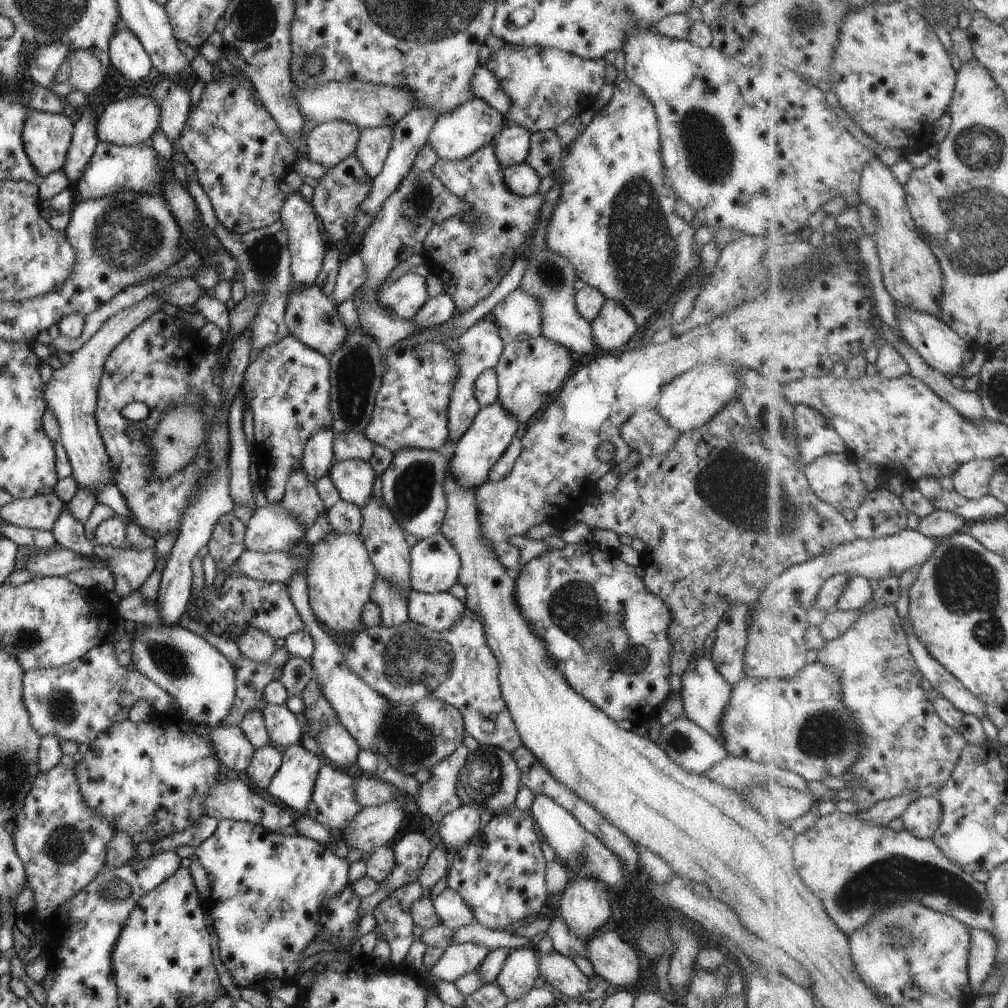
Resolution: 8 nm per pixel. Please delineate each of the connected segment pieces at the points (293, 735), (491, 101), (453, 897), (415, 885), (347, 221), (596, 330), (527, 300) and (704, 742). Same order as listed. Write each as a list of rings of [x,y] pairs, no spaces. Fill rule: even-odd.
[[[264,704],[261,714],[265,722],[265,729],[269,734],[270,745],[282,749],[291,744],[300,743],[301,728],[296,714],[289,712],[286,704]]]
[[[480,65],[475,68],[475,74],[471,76],[471,92],[473,92],[473,97],[485,100],[501,116],[504,118],[507,116],[511,108],[511,100],[503,92],[491,70]]]
[[[444,888],[431,902],[433,912],[437,914],[440,924],[449,930],[475,923],[471,910],[467,908],[459,894],[451,888]]]
[[[409,882],[395,888],[371,910],[375,918],[375,935],[381,936],[389,946],[391,965],[400,968],[413,941],[413,925],[409,908],[422,896],[419,882]]]
[[[352,153],[345,156],[341,162],[337,162],[335,166],[325,167],[323,176],[316,182],[313,194],[308,202],[311,204],[314,214],[321,220],[321,226],[327,232],[329,240],[335,245],[351,232],[351,228],[355,224],[353,218],[355,218],[355,212],[357,212],[357,206],[369,194],[370,179],[367,177],[367,172],[361,168],[355,154]]]
[[[605,298],[590,326],[593,342],[607,352],[621,348],[637,330],[631,314],[613,298]]]
[[[521,288],[501,298],[489,313],[499,339],[505,344],[540,335],[543,326],[541,302]]]
[[[684,716],[661,726],[655,744],[681,769],[697,775],[727,756],[718,740]]]

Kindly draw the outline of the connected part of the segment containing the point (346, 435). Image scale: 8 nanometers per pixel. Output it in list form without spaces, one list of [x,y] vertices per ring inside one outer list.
[[[339,432],[334,434],[332,442],[331,464],[339,462],[339,460],[361,460],[368,462],[373,456],[373,446],[371,442],[364,438],[362,433],[357,432]]]

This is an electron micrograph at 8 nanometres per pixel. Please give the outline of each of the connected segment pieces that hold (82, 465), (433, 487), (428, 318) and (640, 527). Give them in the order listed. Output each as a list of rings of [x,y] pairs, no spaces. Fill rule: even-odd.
[[[147,295],[141,302],[129,308],[123,308],[117,314],[107,318],[99,330],[85,341],[79,350],[69,354],[68,362],[61,364],[57,370],[51,370],[51,380],[41,388],[45,408],[51,411],[57,420],[59,442],[63,446],[71,468],[70,476],[74,478],[78,488],[93,490],[93,494],[97,495],[105,488],[111,474],[109,458],[97,431],[94,416],[96,395],[105,358],[139,322],[143,322],[153,312],[158,312],[165,303],[165,300],[159,296]]]
[[[407,448],[407,450],[397,450],[389,466],[379,476],[381,500],[385,508],[391,512],[397,526],[403,530],[403,534],[411,534],[417,540],[423,540],[440,533],[446,508],[441,488],[445,478],[445,466],[447,460],[441,456],[441,451]]]
[[[440,293],[435,298],[428,298],[410,320],[417,328],[435,327],[449,321],[453,312],[455,312],[455,306],[451,296]]]
[[[737,399],[732,400],[723,406],[719,412],[715,412],[707,422],[702,426],[696,427],[694,430],[687,430],[686,432],[679,433],[675,438],[674,444],[665,452],[665,454],[655,454],[655,456],[640,457],[639,462],[629,468],[627,472],[623,472],[618,476],[619,482],[613,490],[613,494],[601,493],[598,495],[597,504],[584,503],[577,512],[574,514],[575,522],[581,522],[592,532],[595,528],[603,528],[603,530],[611,530],[617,536],[630,536],[631,539],[639,539],[644,543],[644,550],[641,552],[640,560],[641,566],[645,570],[643,578],[640,578],[643,585],[650,594],[655,594],[659,601],[662,601],[669,614],[671,614],[671,622],[667,628],[669,634],[669,642],[671,642],[671,658],[669,658],[669,680],[670,693],[679,694],[681,690],[681,674],[688,668],[691,662],[691,655],[695,650],[703,647],[703,642],[713,632],[723,610],[727,610],[729,606],[737,604],[745,604],[752,607],[758,598],[758,595],[763,591],[767,580],[771,577],[782,577],[783,572],[815,558],[821,556],[837,546],[847,544],[847,542],[855,542],[859,536],[855,534],[854,527],[851,522],[840,514],[830,503],[824,502],[815,492],[811,489],[808,479],[804,472],[801,472],[795,462],[791,462],[789,458],[782,451],[772,453],[771,450],[765,450],[763,444],[759,442],[747,416],[745,416],[743,404]]]

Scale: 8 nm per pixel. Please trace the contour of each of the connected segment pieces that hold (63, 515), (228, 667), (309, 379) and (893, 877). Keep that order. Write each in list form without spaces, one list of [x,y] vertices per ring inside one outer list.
[[[66,503],[63,504],[63,510],[59,512],[59,516],[55,516],[50,532],[59,547],[77,552],[89,560],[95,560],[93,543],[85,538],[83,524],[71,516]]]
[[[132,625],[132,629],[135,629],[131,640],[131,661],[134,661],[134,669],[139,670],[143,676],[175,700],[176,709],[184,721],[208,729],[219,725],[229,714],[235,700],[235,668],[231,661],[219,650],[215,650],[209,642],[205,642],[201,636],[181,626],[143,625],[143,628],[136,628]]]
[[[292,336],[281,338],[250,356],[242,390],[253,413],[258,483],[267,501],[281,501],[285,480],[293,472],[291,468],[300,463],[305,442],[313,432],[331,427],[328,358]]]
[[[835,811],[818,818],[813,826],[798,831],[794,847],[795,867],[806,886],[823,902],[831,920],[851,936],[867,926],[871,918],[889,904],[915,900],[921,906],[957,918],[968,928],[989,930],[995,937],[994,906],[987,894],[987,886],[968,874],[958,863],[952,862],[933,840],[918,838],[909,830],[894,831],[888,826],[875,826],[853,815]]]

